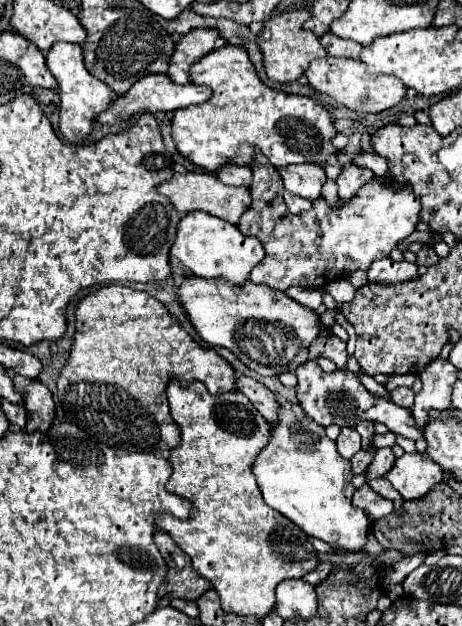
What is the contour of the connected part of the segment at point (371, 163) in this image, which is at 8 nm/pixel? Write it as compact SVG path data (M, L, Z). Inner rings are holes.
M366 149L360 155L356 155L354 163L360 165L360 167L370 169L374 175L384 175L388 171L388 163L380 155L376 155L372 149Z

